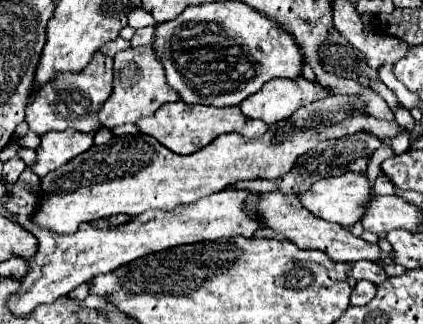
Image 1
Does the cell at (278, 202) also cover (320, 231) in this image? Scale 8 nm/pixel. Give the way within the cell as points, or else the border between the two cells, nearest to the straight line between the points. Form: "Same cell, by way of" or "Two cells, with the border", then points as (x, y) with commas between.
Same cell, by way of (294, 217)

